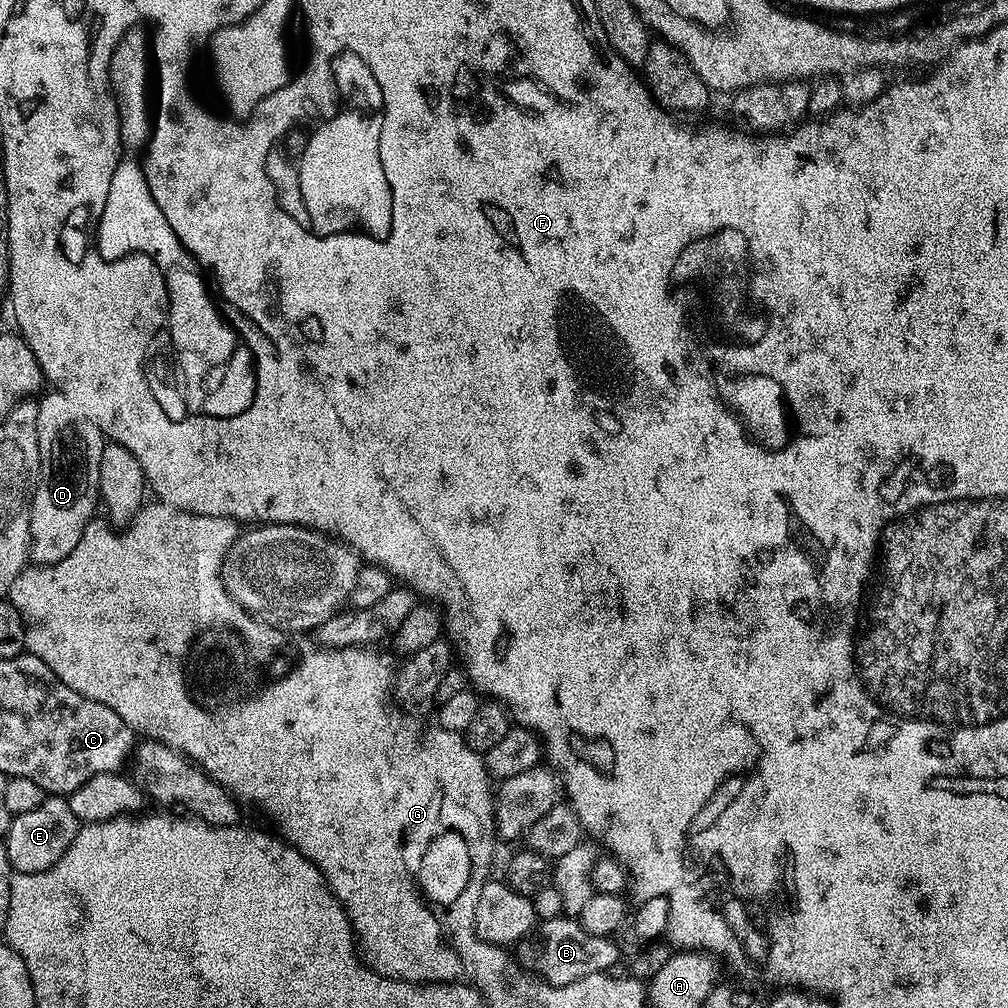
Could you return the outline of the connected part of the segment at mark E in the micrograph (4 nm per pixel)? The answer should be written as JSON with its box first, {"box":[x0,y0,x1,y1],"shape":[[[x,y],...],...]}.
{"box":[4,794,80,874],"shape":[[[60,794],[45,795],[43,802],[34,806],[34,810],[30,810],[27,814],[13,816],[8,834],[4,838],[13,872],[34,874],[50,870],[54,862],[58,862],[58,858],[66,854],[80,826],[79,818],[74,814],[74,810],[70,810],[67,799]]]}

